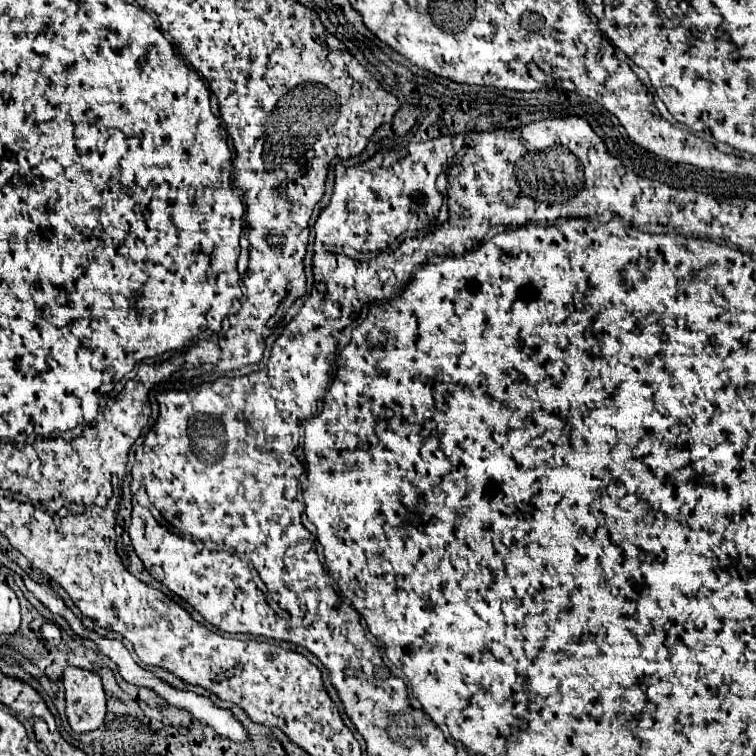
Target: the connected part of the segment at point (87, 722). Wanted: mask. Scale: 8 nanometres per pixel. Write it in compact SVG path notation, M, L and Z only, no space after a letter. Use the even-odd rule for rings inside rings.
M66 667L64 687L66 717L70 727L76 733L98 729L106 715L106 695L100 675L80 667Z

